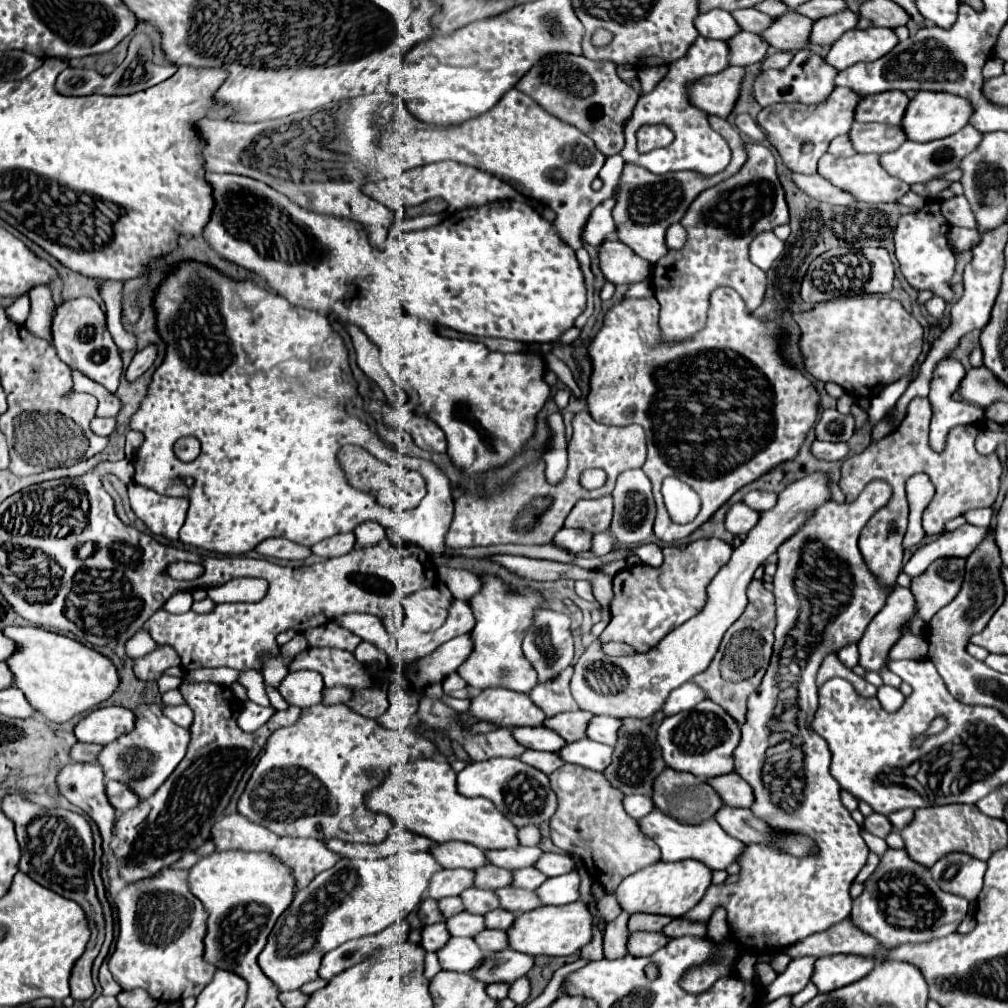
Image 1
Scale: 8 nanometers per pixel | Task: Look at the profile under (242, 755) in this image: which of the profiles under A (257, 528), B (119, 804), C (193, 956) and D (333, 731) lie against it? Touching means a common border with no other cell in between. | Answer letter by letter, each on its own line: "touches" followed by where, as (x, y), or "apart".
A: apart
B: touches (133, 807)
C: touches (150, 876)
D: touches (277, 729)

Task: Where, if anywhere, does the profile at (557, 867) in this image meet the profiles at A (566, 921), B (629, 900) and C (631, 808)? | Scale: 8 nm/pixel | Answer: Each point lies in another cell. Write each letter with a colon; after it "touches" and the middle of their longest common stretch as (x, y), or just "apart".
A: apart
B: apart
C: apart

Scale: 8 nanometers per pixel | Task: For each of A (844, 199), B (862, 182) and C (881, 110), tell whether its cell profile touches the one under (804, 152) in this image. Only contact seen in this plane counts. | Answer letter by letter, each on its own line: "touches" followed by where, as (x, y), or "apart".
A: touches (804, 174)
B: touches (817, 162)
C: touches (854, 108)

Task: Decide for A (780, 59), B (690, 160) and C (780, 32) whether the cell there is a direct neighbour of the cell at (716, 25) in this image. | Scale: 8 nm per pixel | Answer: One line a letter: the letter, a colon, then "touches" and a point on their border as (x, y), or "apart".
A: apart
B: touches (712, 38)
C: apart

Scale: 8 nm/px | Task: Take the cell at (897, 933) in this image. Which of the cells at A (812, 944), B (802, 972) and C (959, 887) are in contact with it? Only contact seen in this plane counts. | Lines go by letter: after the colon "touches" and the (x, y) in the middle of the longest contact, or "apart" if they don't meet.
A: touches (866, 934)
B: apart
C: touches (945, 889)

